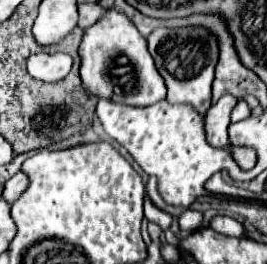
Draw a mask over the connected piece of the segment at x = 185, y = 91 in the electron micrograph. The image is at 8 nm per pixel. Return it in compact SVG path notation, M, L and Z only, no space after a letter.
M200 26L186 28L156 28L148 36L148 50L156 62L160 76L166 80L170 104L190 104L200 114L212 104L212 80L218 60L218 40L216 36Z

